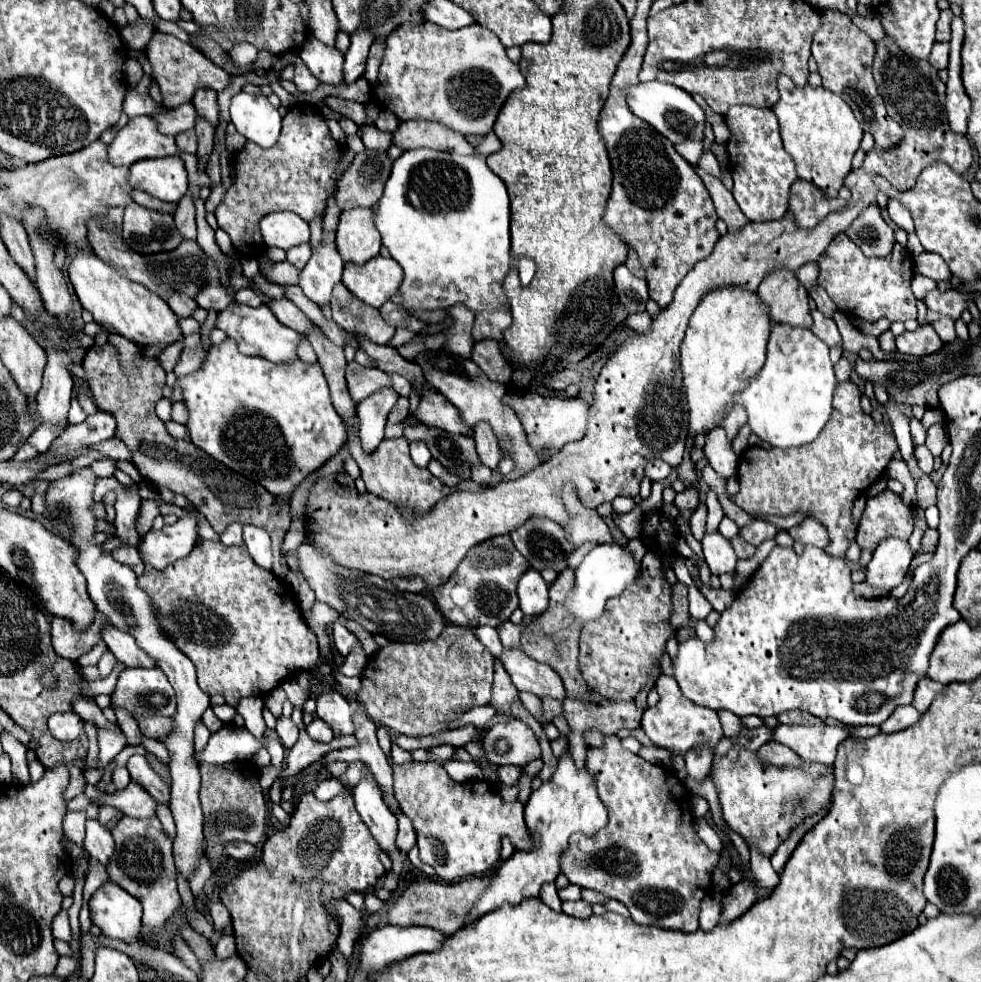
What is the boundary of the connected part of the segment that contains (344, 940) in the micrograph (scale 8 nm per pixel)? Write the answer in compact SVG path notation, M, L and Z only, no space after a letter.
M331 899L327 903L327 907L335 909L335 919L341 925L341 935L337 939L337 947L345 955L345 959L349 961L349 957L353 953L353 943L365 927L365 917L363 917L361 911L351 907L345 899Z

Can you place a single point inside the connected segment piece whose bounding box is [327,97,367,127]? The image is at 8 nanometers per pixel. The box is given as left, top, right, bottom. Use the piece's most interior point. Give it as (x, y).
(356, 111)

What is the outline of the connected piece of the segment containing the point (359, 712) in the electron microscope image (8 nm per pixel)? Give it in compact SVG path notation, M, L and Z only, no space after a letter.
M355 697L349 699L349 705L353 707L353 723L355 723L355 737L357 737L357 745L349 747L349 749L339 749L339 751L331 751L323 757L321 763L329 763L329 761L363 761L375 775L377 783L385 789L389 801L391 801L391 809L397 809L397 801L393 799L393 771L391 765L387 763L385 753L381 751L379 743L377 743L377 735L375 735L375 723L369 719L369 715L365 715L365 709L361 707L361 703L355 701Z

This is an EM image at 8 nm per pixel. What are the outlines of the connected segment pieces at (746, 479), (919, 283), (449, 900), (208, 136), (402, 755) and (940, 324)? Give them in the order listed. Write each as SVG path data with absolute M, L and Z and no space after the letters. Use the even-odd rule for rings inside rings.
M845 381L837 387L835 397L833 397L833 413L829 423L823 427L821 435L803 447L797 449L763 449L763 447L747 447L739 459L739 469L737 469L737 477L741 483L741 491L737 495L733 495L733 503L737 507L741 507L743 511L751 513L751 515L791 515L795 511L807 511L809 515L813 515L815 519L819 519L831 535L831 543L825 549L829 555L833 557L841 557L845 555L849 543L855 537L855 523L851 519L851 507L853 501L863 495L887 469L889 461L893 459L893 455L899 451L897 439L895 435L887 429L885 421L875 423L871 415L867 415L861 405L859 405L859 397L861 391L857 389L857 385L853 381Z
M914 274L911 289L917 299L923 299L927 293L937 287L937 283L921 274Z
M421 877L415 883L411 883L395 903L389 903L385 907L385 919L389 925L397 925L397 927L425 925L445 933L447 931L455 933L457 929L463 927L463 921L471 911L471 905L477 901L477 897L489 885L489 881L491 877L469 877L459 883L443 883L437 879ZM451 909L453 909L453 921L451 921Z
M197 117L195 131L197 131L197 137L199 137L197 157L201 157L201 161L209 161L209 155L213 151L213 133L215 133L215 129L207 121L203 121L201 117Z
M393 743L393 747L391 747L391 757L393 757L393 763L395 763L395 765L415 763L415 759L411 757L411 753L409 753L409 751L405 751L405 749L401 749L401 747L397 747L395 743Z
M943 315L941 319L937 319L937 323L933 323L933 329L937 331L937 335L941 337L941 341L949 343L955 341L955 321L949 315Z

